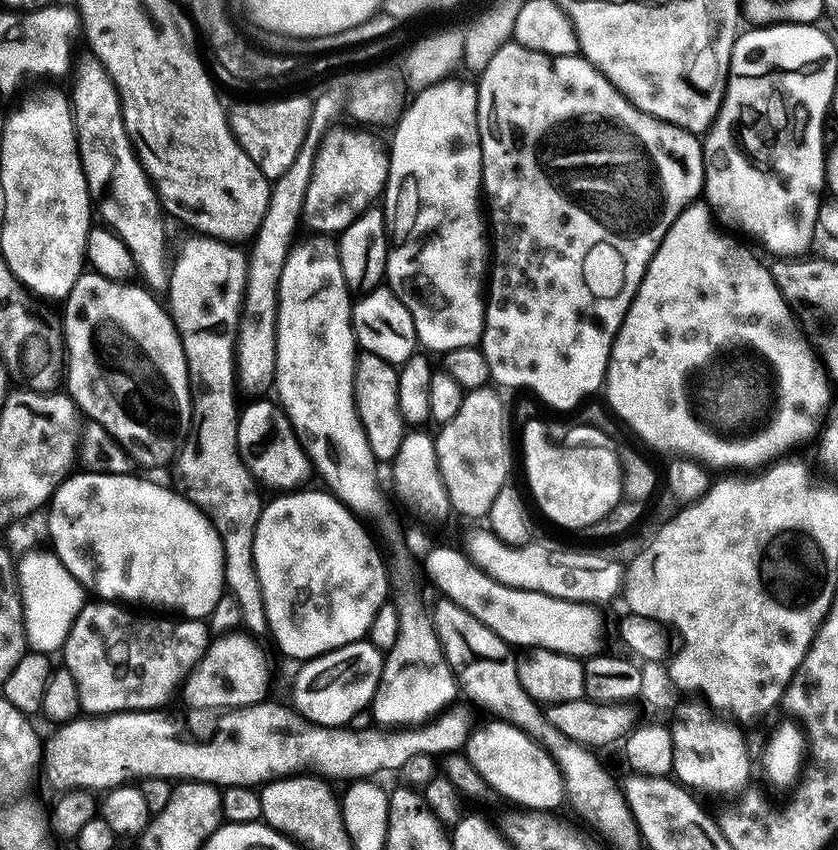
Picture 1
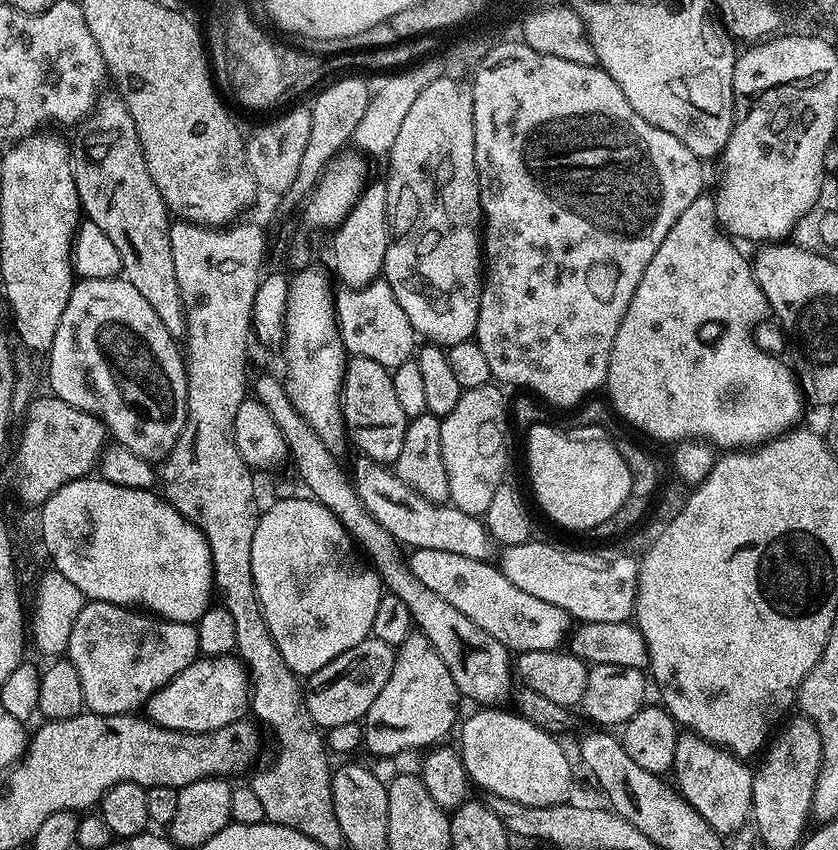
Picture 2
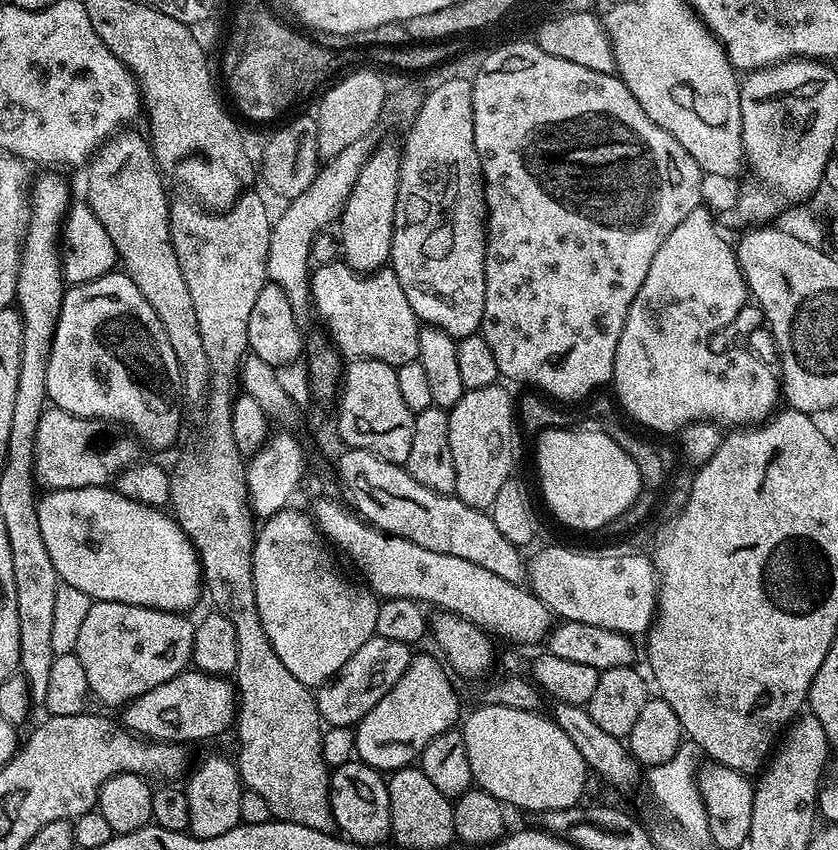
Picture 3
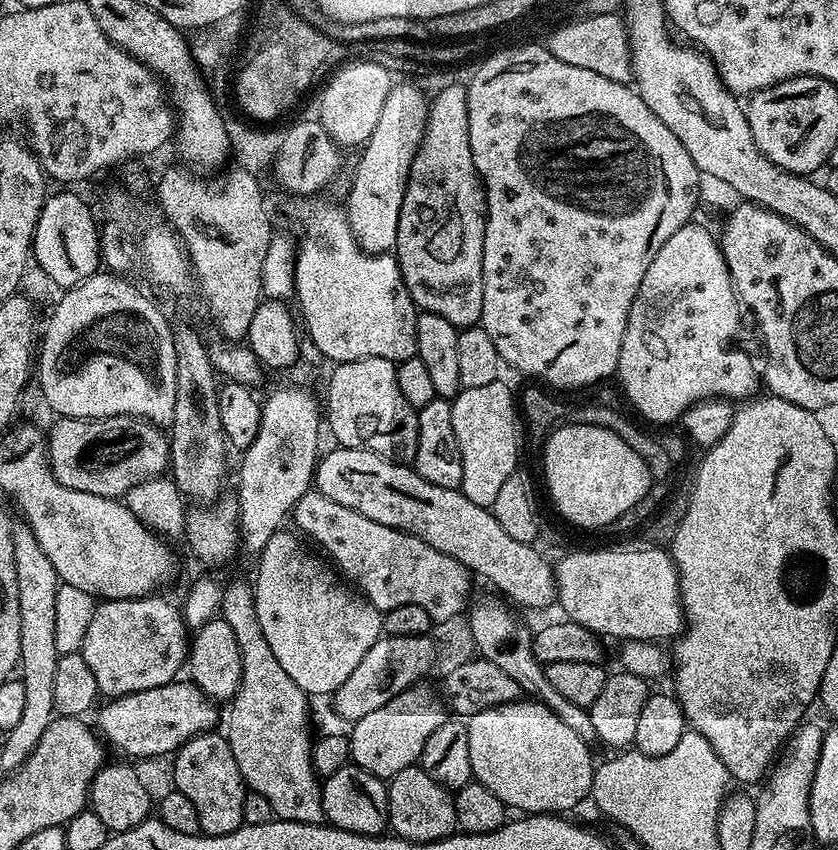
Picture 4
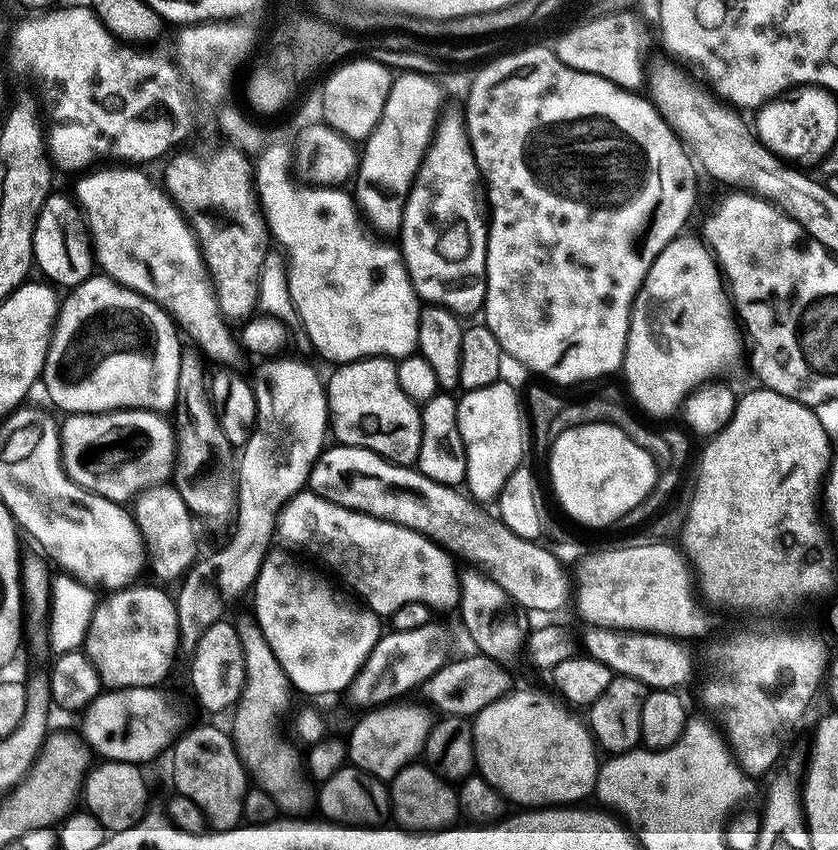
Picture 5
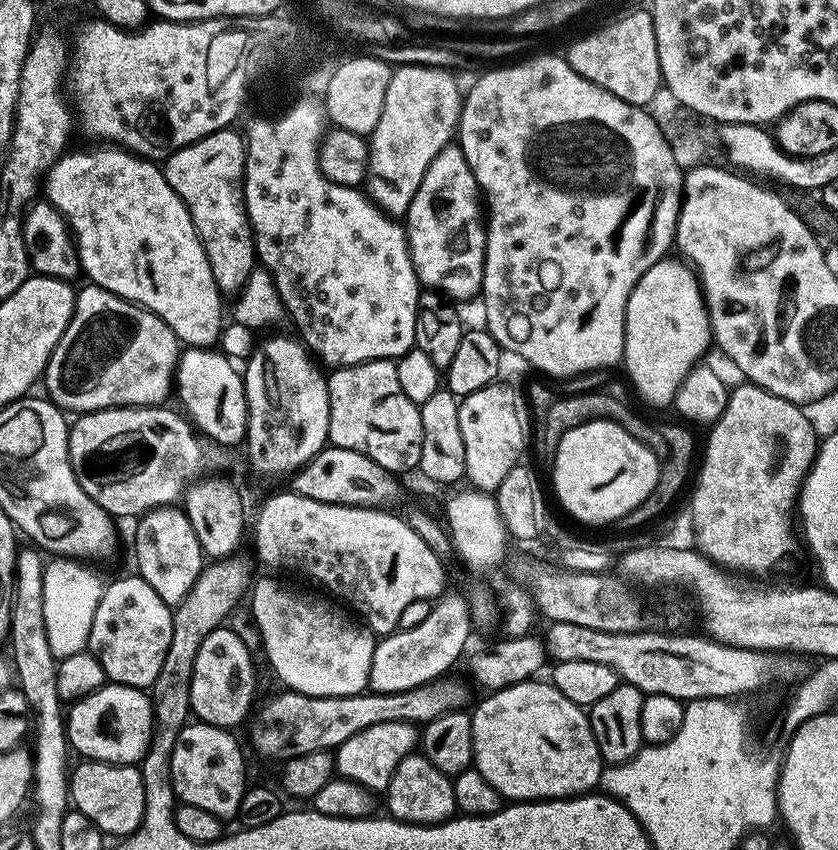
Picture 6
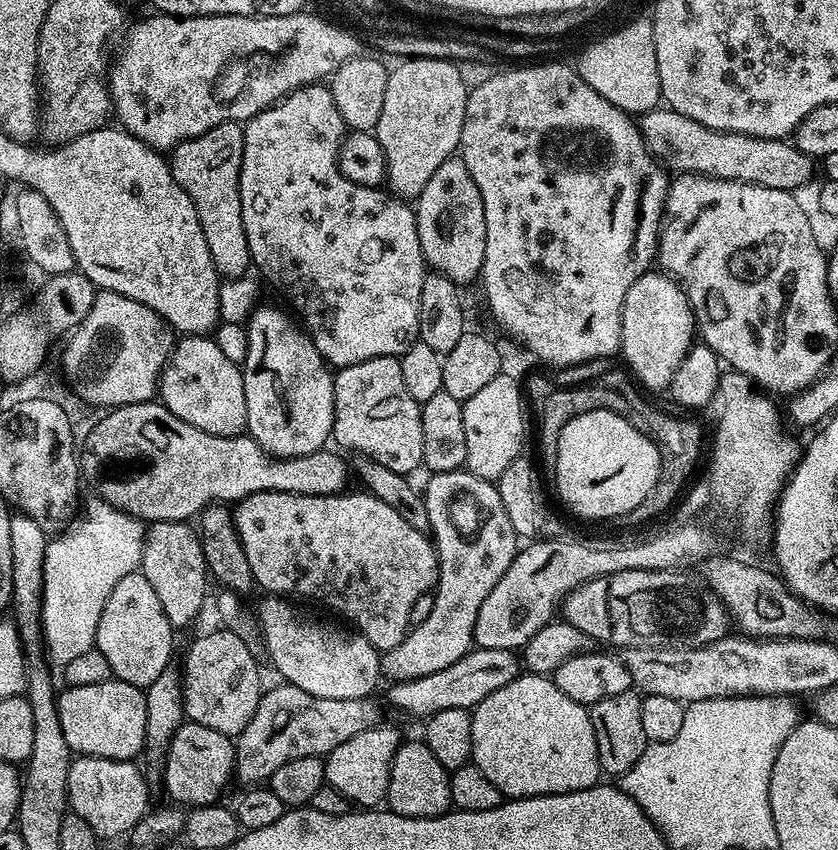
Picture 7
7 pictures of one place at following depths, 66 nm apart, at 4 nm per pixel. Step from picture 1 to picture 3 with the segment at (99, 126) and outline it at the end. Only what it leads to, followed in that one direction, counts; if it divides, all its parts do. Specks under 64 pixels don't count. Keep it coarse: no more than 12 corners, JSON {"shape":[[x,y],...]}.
{"shape":[[116,132],[86,203],[158,314],[187,411],[212,371],[170,238],[151,143]]}

